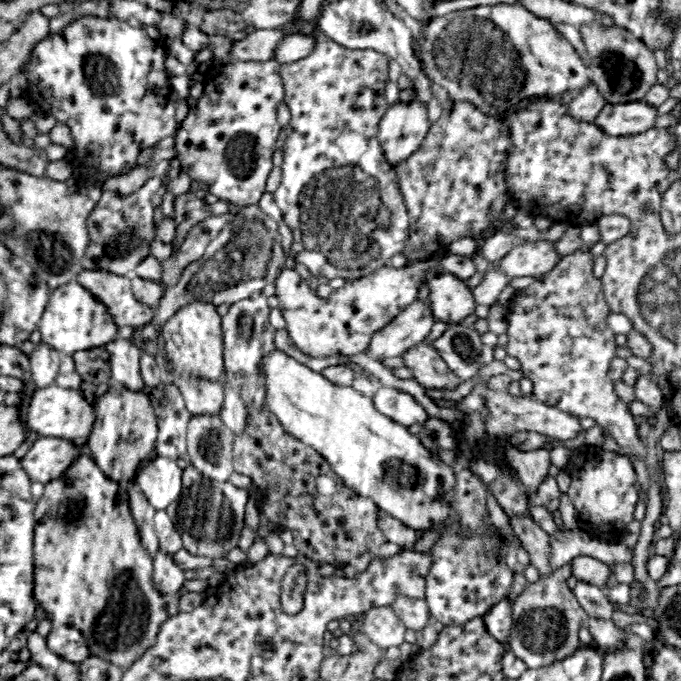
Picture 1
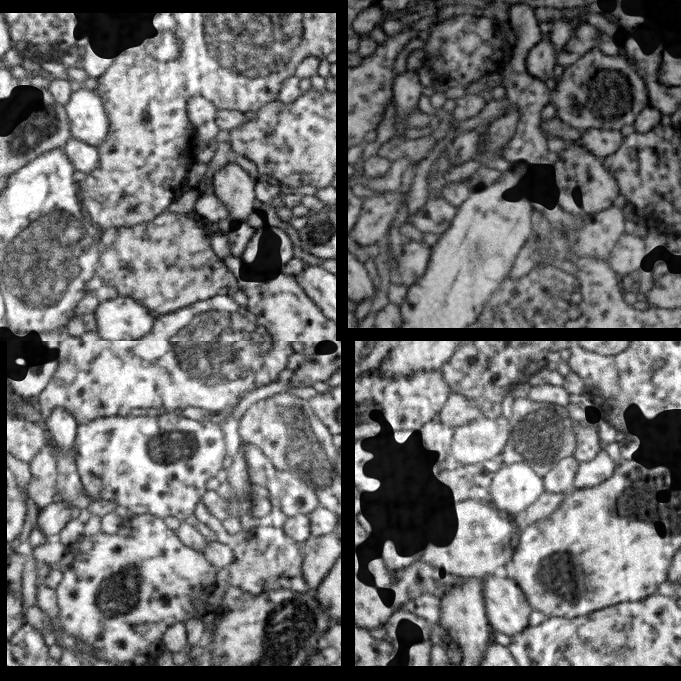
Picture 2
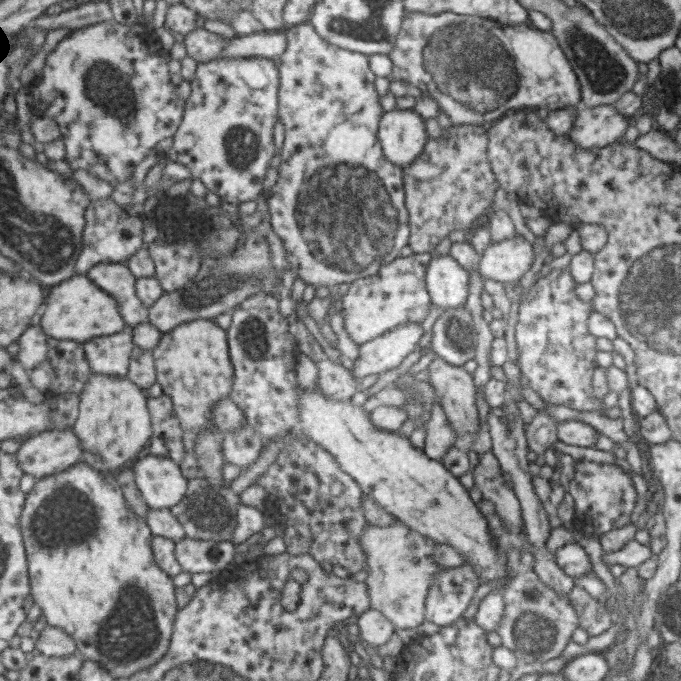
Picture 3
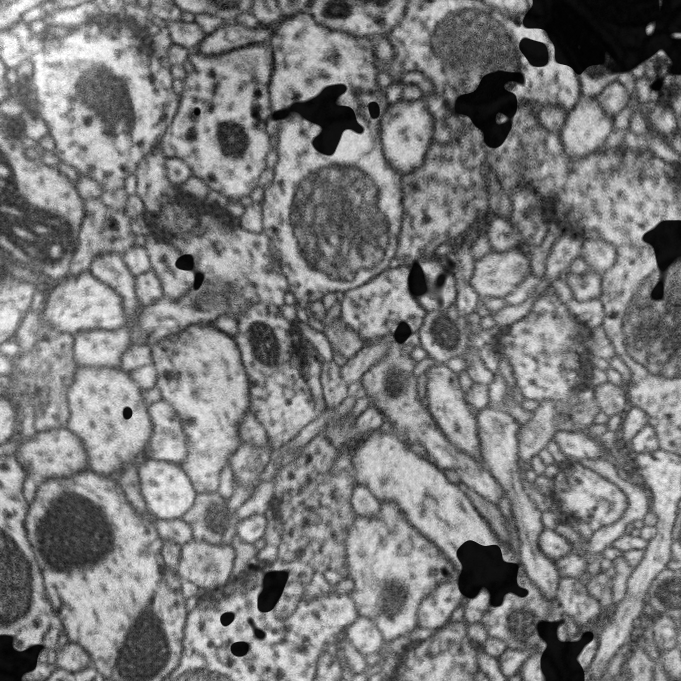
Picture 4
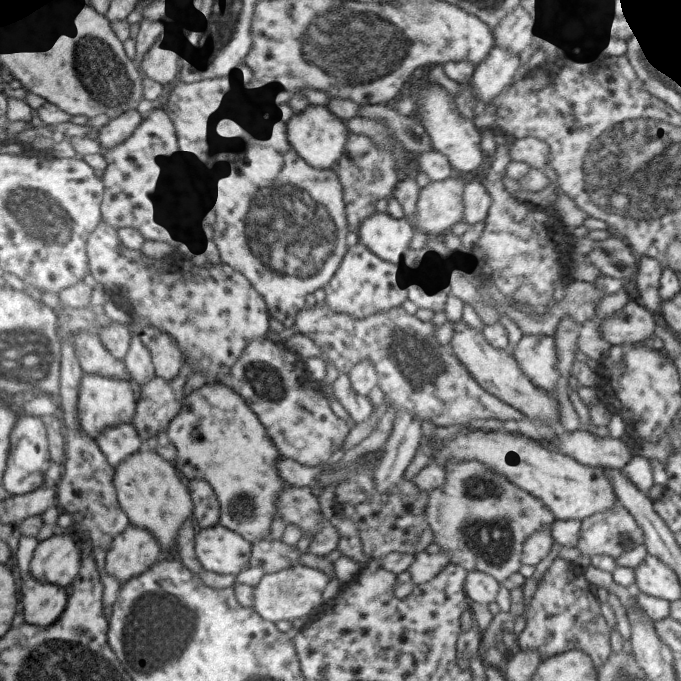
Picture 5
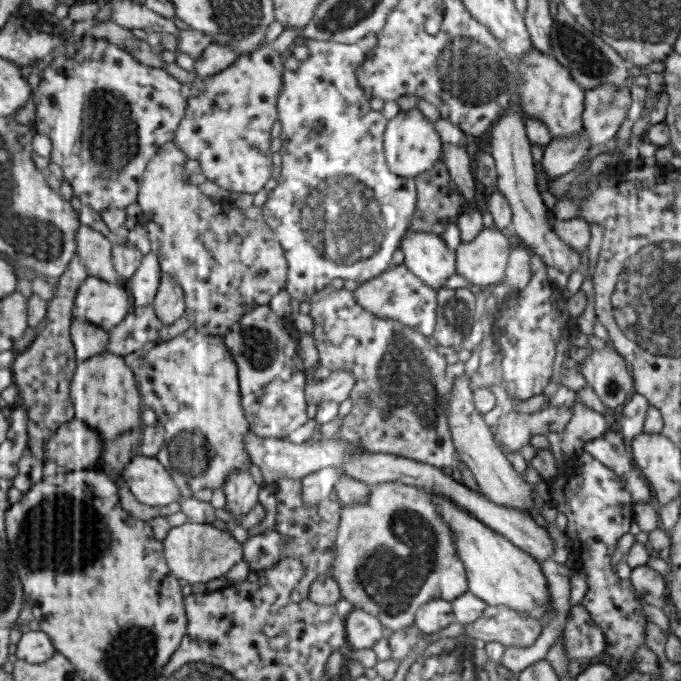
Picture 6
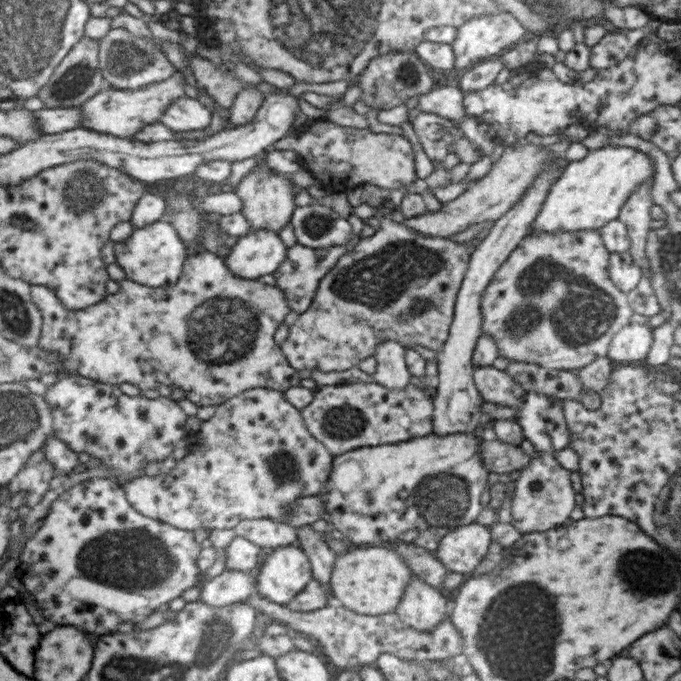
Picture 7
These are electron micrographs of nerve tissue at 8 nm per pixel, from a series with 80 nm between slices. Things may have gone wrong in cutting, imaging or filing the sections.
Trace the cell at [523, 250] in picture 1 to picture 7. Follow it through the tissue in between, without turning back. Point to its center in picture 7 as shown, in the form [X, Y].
[268, 203]

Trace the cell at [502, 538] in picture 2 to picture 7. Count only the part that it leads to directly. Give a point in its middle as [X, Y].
[371, 579]

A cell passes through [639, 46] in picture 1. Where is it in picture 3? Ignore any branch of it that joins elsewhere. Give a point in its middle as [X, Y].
[604, 71]

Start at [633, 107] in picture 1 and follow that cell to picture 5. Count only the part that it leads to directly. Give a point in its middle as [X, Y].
[491, 77]

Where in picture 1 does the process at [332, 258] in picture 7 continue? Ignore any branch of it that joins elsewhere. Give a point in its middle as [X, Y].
[341, 326]

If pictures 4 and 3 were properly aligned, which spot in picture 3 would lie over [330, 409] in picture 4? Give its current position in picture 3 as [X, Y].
[326, 412]

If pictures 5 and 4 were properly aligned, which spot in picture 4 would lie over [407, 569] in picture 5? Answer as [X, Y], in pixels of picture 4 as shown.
[298, 586]

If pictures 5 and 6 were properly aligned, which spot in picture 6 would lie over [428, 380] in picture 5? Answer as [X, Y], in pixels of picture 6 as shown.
[404, 407]

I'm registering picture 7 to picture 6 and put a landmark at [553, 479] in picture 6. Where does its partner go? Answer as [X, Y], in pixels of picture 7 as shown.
[495, 139]

